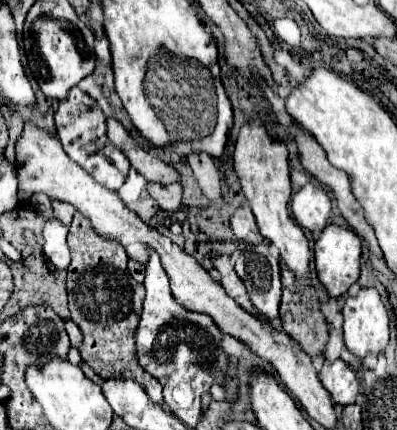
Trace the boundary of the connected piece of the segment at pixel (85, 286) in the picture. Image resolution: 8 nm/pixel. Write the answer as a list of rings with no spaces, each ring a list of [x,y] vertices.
[[[75,212],[67,244],[71,250],[71,264],[67,268],[67,294],[69,294],[69,310],[71,320],[77,322],[83,334],[83,342],[79,346],[81,358],[99,374],[101,378],[125,378],[125,380],[137,380],[149,398],[157,404],[163,404],[161,384],[157,378],[149,376],[139,364],[137,364],[137,352],[135,352],[135,330],[141,320],[141,306],[145,298],[143,284],[135,282],[133,276],[127,270],[127,254],[119,244],[107,242],[101,236],[97,236],[91,228],[91,224]]]

